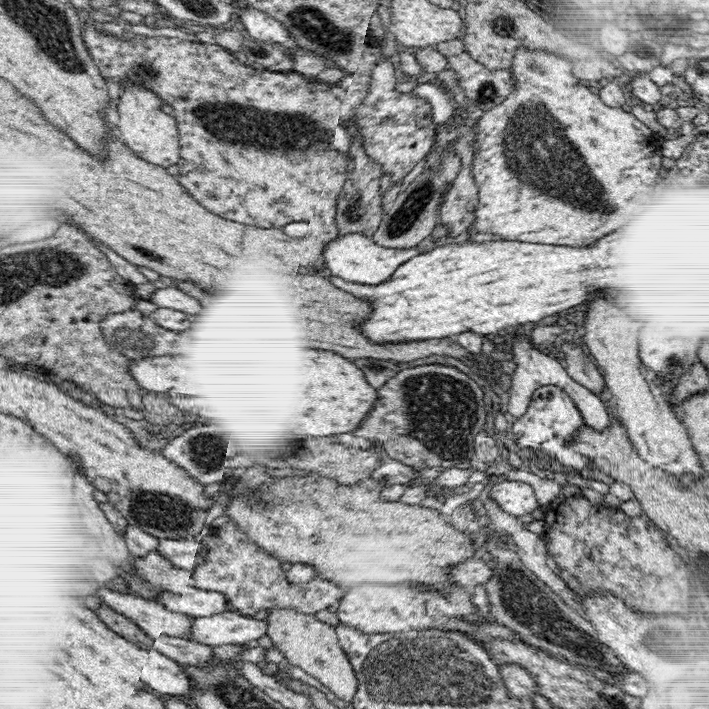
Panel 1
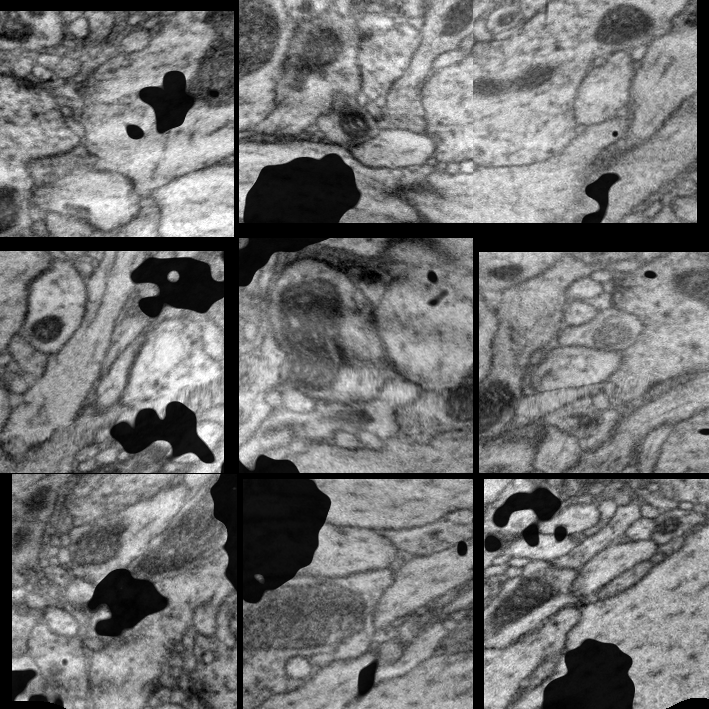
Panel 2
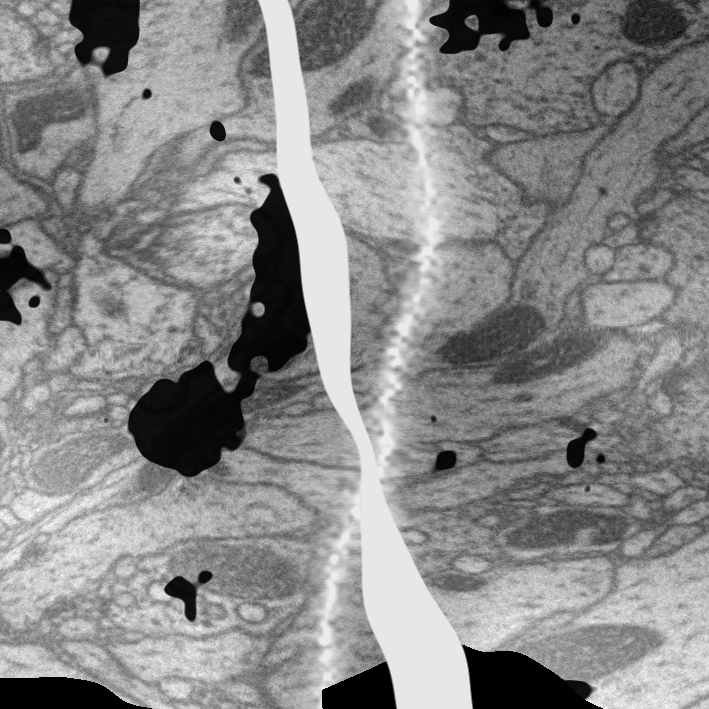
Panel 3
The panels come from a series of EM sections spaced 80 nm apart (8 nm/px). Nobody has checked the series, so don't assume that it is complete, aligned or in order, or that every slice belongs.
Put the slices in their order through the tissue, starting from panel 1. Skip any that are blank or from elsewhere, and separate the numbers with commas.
1, 2, 3

